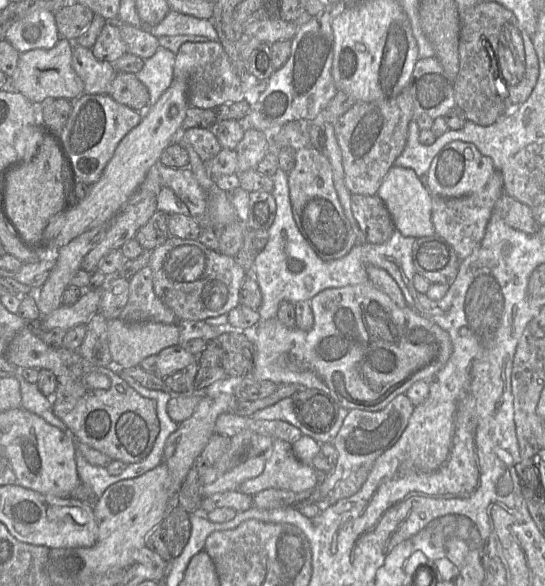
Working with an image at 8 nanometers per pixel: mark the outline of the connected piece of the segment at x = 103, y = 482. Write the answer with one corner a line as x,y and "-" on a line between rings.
77,448
75,449
75,460
82,485
92,492
92,498
96,500
109,486
120,481
120,476
109,474
106,467
90,464

